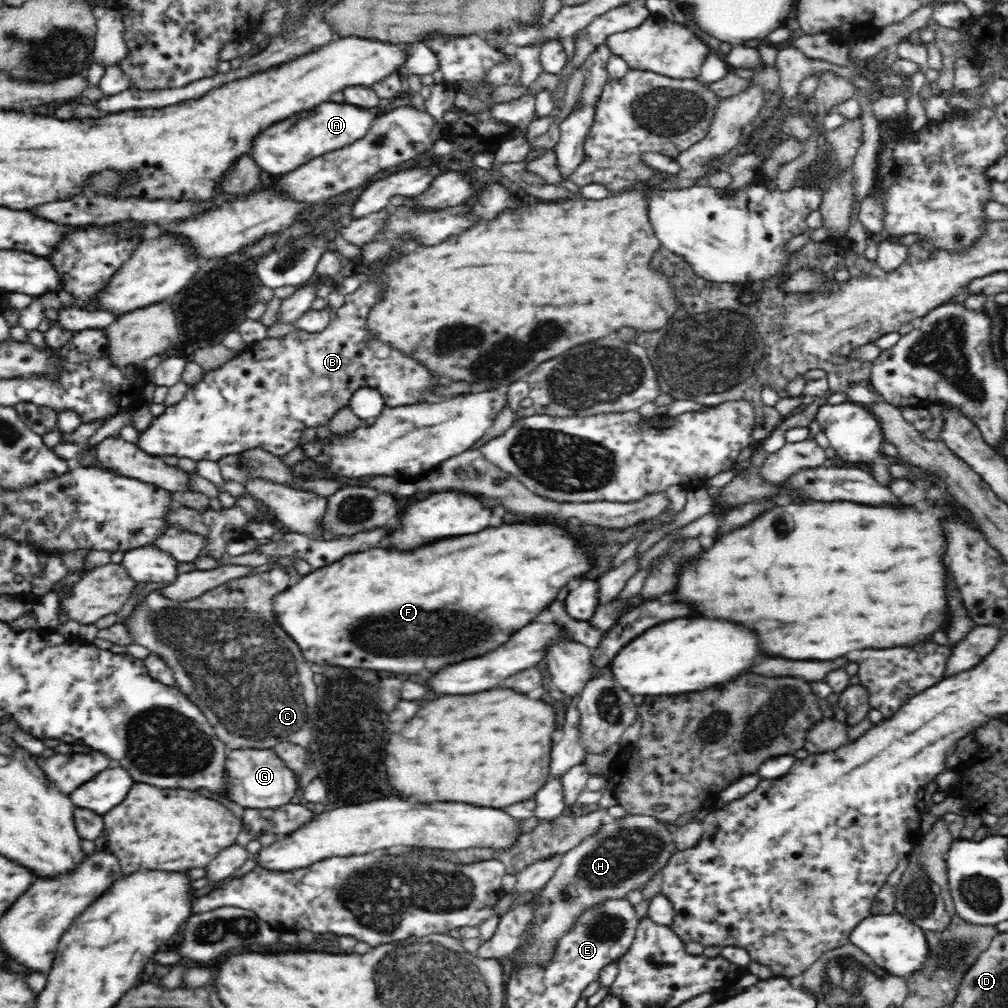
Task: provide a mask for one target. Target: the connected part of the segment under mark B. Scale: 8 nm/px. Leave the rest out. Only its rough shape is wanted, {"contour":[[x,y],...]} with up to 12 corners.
{"contour":[[374,288],[246,344],[139,434],[157,457],[280,457],[351,394],[448,382],[371,336]]}

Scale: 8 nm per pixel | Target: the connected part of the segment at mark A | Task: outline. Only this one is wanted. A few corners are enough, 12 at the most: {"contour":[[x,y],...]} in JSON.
{"contour":[[323,102],[254,140],[261,170],[286,174],[364,138],[380,110]]}

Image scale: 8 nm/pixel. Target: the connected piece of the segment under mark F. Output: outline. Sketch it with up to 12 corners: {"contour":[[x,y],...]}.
{"contour":[[528,520],[350,554],[274,598],[312,664],[434,672],[592,568]]}

